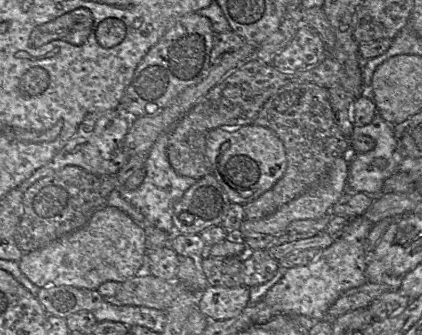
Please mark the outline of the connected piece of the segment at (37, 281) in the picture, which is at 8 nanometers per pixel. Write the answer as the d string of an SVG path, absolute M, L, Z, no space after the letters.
M104 205L86 225L52 243L24 253L20 271L36 286L73 286L97 290L107 282L123 283L146 268L146 233L126 213Z

